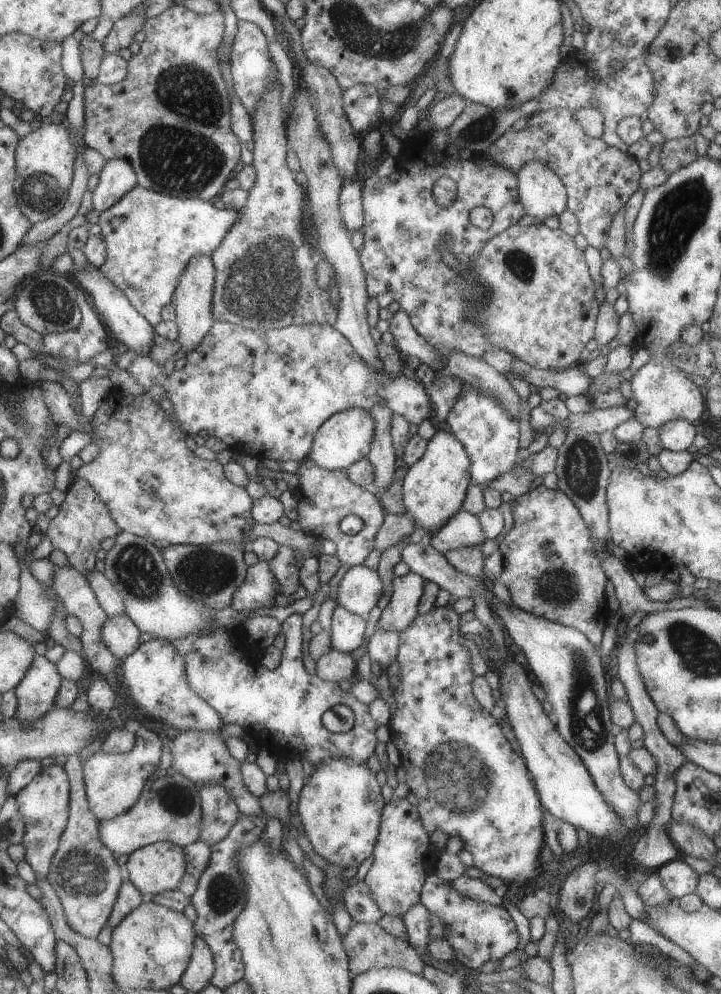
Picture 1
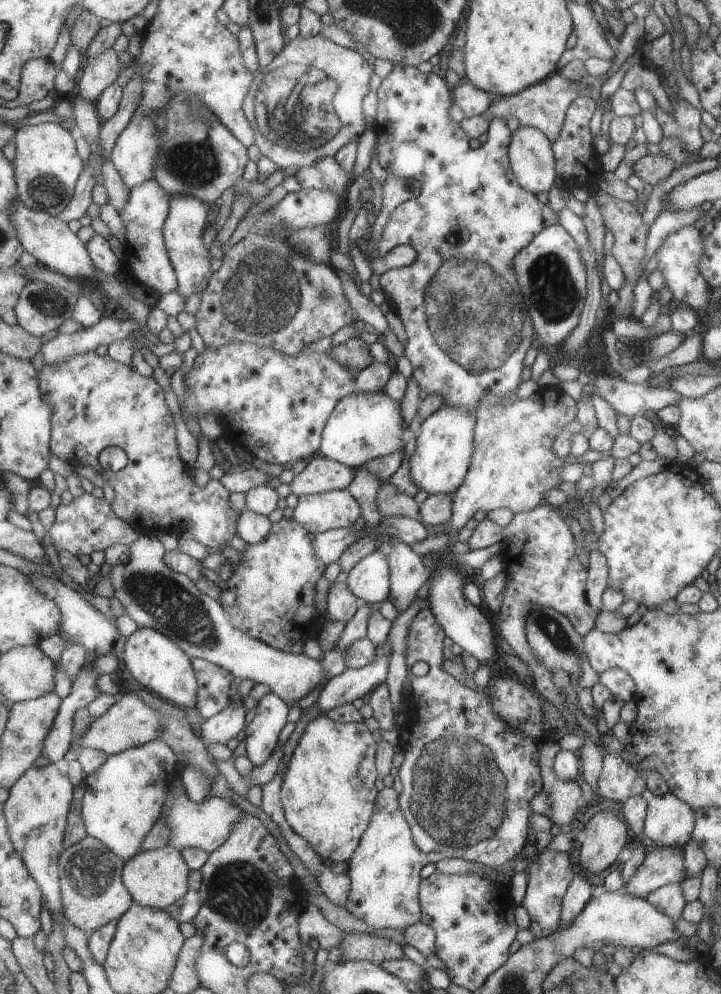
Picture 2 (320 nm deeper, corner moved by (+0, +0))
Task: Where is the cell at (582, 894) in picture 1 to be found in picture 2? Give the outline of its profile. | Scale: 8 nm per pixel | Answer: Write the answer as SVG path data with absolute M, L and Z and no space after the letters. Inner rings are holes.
M609 811L595 813L583 830L579 864L584 871L601 872L612 862L625 844L626 823Z

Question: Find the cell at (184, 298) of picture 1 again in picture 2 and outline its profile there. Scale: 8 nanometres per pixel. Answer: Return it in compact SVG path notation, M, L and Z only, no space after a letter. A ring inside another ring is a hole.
M168 195L168 216L164 218L164 246L171 260L176 276L176 290L186 299L191 294L202 293L209 282L212 271L209 267L208 250L201 243L201 235L209 224L207 218L208 205L191 195Z

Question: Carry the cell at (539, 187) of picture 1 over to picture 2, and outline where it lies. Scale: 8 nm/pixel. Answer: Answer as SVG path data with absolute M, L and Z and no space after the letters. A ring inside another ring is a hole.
M521 126L511 133L508 148L511 170L521 188L532 192L547 192L558 172L551 143L539 129Z

